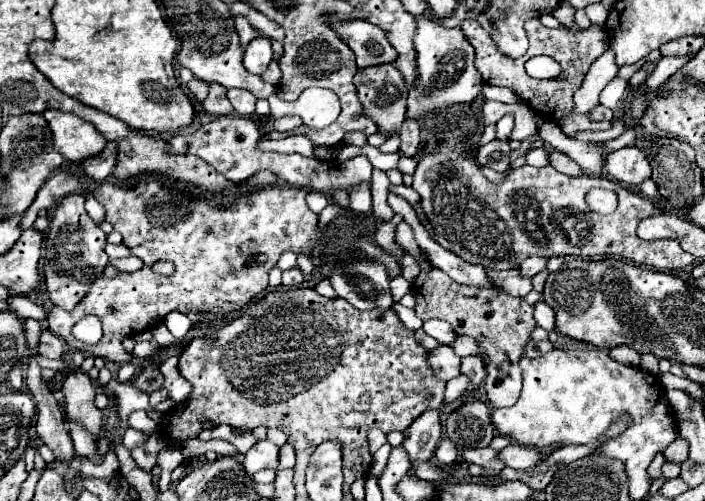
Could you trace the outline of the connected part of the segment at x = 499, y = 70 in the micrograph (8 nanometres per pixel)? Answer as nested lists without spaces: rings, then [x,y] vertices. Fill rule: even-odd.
[[[532,18],[526,22],[526,30],[528,30],[528,40],[530,40],[530,48],[528,52],[514,60],[514,58],[508,58],[504,56],[496,42],[488,36],[488,32],[476,22],[476,20],[468,20],[468,22],[462,22],[460,26],[468,38],[468,42],[474,46],[476,50],[476,68],[478,72],[482,74],[484,82],[486,84],[494,84],[494,86],[506,86],[510,90],[514,90],[518,94],[518,98],[532,106],[544,120],[550,120],[550,122],[556,122],[560,126],[560,130],[564,134],[574,134],[578,130],[606,130],[608,128],[608,122],[594,122],[590,120],[588,114],[576,114],[574,112],[574,92],[580,88],[590,64],[604,52],[604,28],[602,26],[596,26],[592,24],[588,30],[584,32],[570,32],[566,28],[546,28],[540,18]],[[534,56],[552,56],[554,60],[560,62],[562,66],[562,76],[558,80],[536,80],[536,78],[530,78],[524,70],[524,64],[528,58],[534,58]]]

